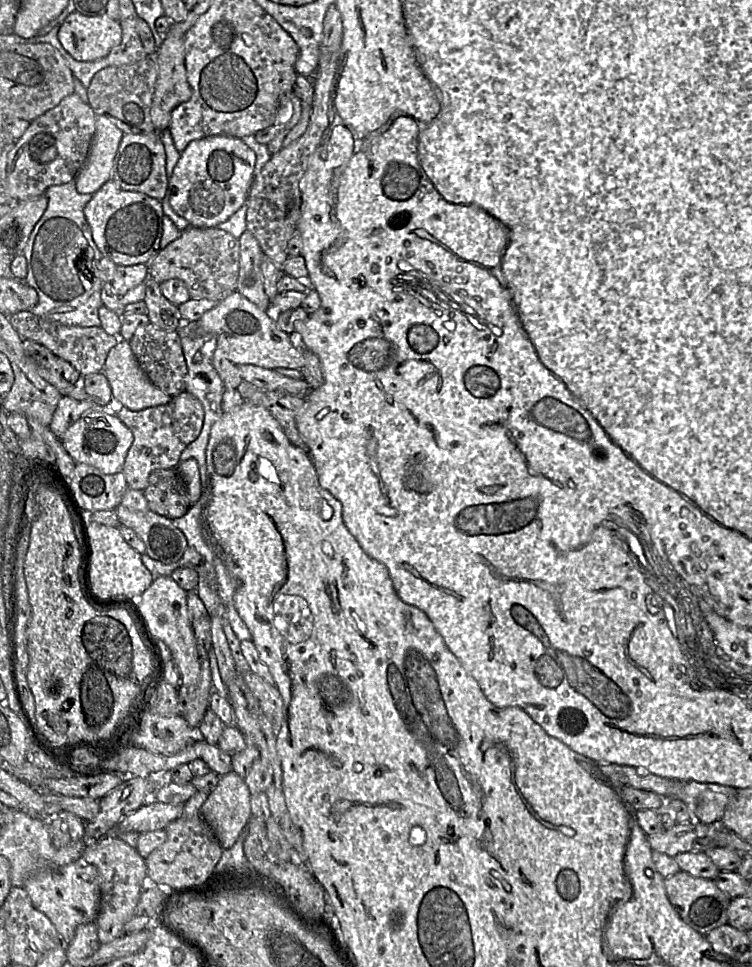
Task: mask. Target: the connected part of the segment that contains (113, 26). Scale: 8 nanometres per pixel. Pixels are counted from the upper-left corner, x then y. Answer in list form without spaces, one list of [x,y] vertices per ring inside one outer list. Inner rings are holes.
[[[69,14],[58,31],[58,39],[77,61],[95,61],[106,57],[122,41],[119,21],[107,16]]]

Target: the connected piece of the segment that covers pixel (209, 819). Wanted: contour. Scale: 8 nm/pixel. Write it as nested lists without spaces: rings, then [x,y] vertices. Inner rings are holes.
[[[234,771],[220,776],[218,785],[200,808],[200,816],[212,829],[223,849],[230,849],[251,818],[251,793]]]

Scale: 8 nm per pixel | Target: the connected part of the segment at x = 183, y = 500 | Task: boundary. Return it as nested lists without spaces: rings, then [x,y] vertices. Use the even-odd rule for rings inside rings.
[[[177,468],[152,471],[143,494],[150,511],[170,519],[182,517],[191,506],[187,486]]]

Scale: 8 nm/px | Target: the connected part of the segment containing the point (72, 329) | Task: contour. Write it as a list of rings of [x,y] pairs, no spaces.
[[[22,311],[9,317],[12,327],[22,339],[29,339],[47,347],[58,357],[69,362],[82,376],[102,372],[109,351],[119,342],[119,336],[107,334],[101,326],[64,325],[45,320],[30,311]]]

